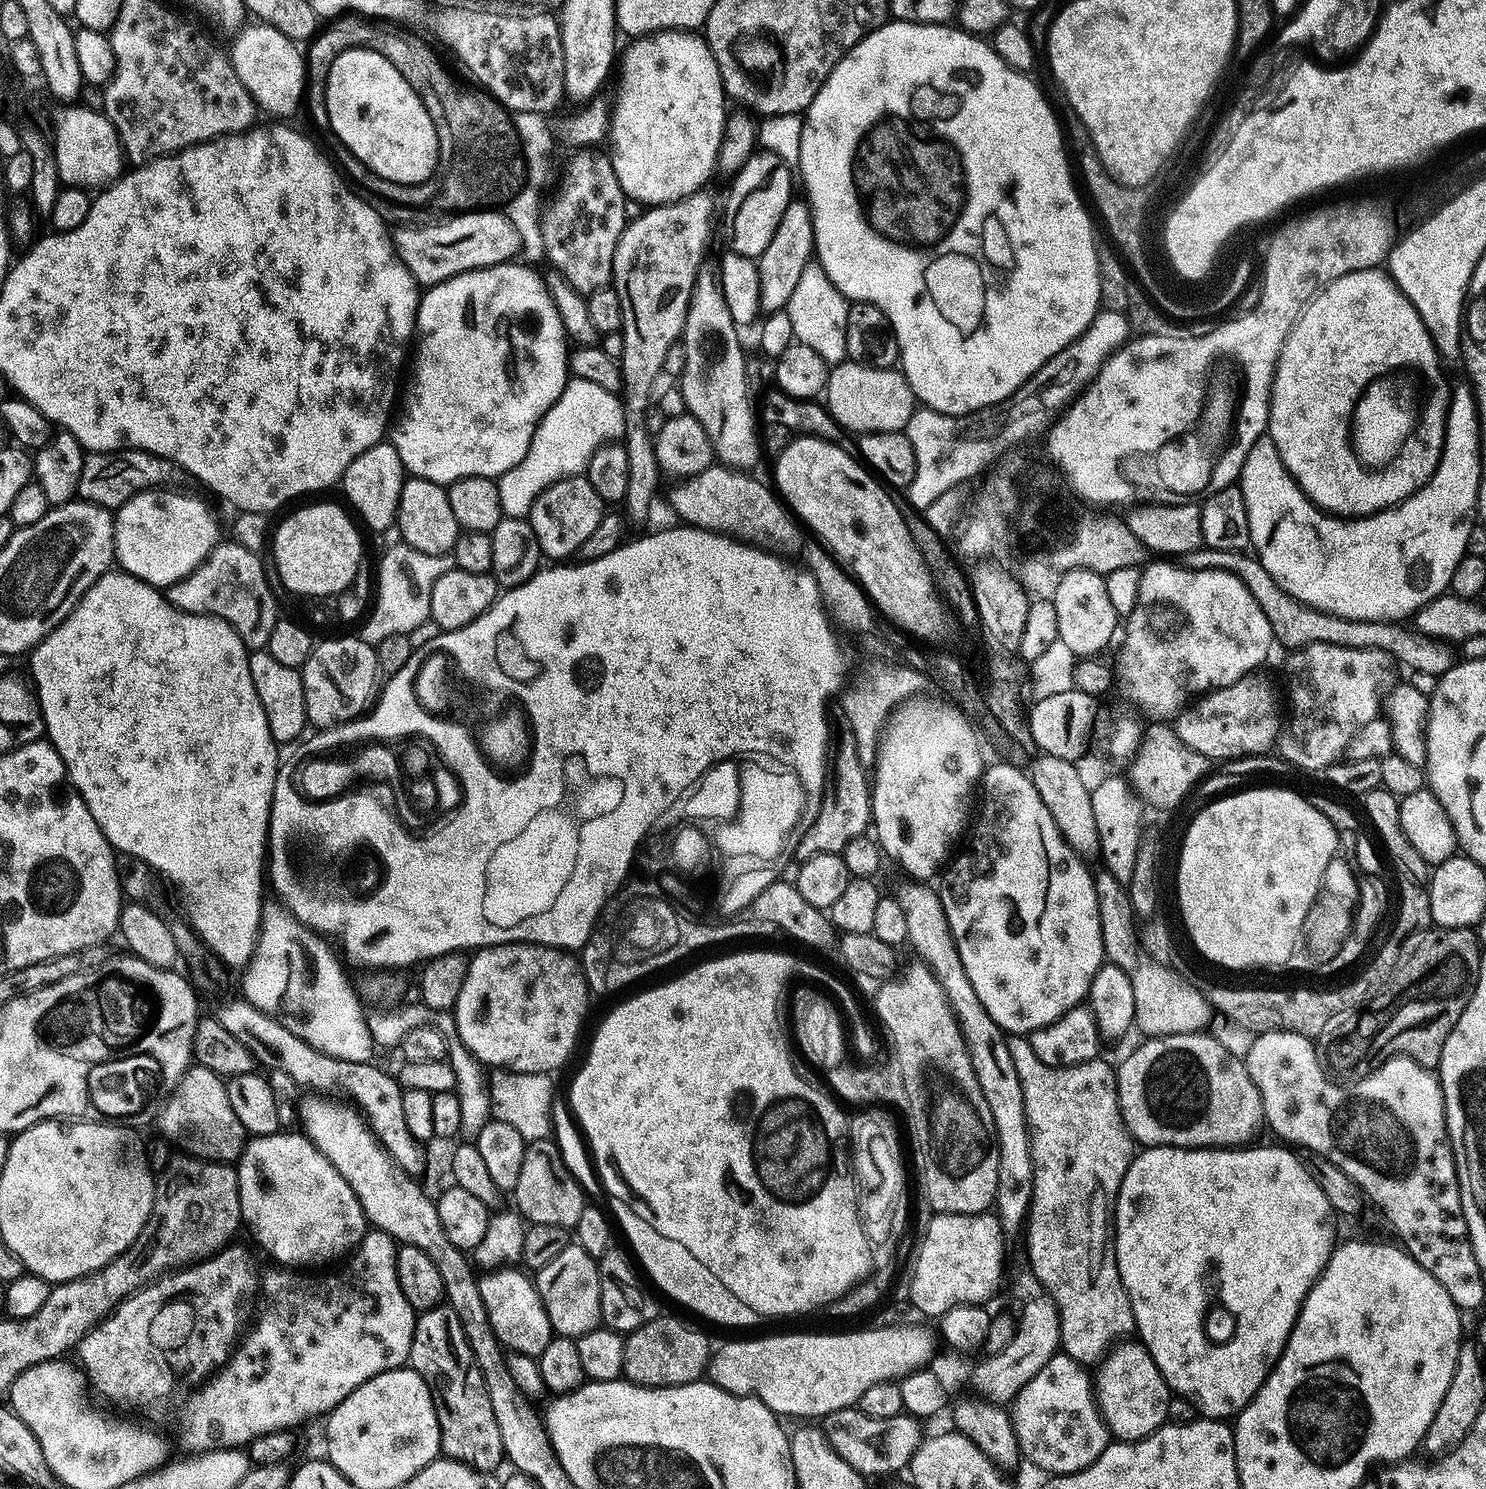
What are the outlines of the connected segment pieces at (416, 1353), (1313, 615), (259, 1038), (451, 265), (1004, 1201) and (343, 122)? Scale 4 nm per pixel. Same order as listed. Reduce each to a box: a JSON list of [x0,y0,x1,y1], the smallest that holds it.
[[407,1306,505,1473],[1182,547,1454,677],[218,1002,424,1177],[395,210,521,286],[894,882,1032,1234],[324,48,442,186]]

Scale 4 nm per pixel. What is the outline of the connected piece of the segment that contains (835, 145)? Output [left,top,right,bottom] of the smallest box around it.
[798,19,1101,416]

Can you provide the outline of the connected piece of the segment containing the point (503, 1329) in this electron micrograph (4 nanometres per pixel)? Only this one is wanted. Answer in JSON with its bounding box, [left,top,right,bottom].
[480,1266,554,1358]

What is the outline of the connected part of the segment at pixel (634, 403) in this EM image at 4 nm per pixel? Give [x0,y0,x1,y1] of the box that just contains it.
[611,190,712,524]

